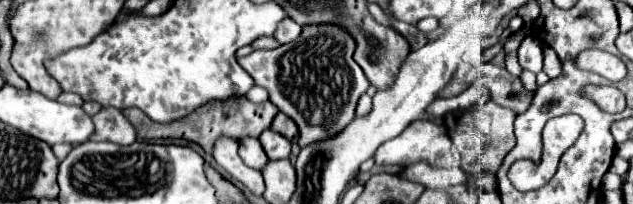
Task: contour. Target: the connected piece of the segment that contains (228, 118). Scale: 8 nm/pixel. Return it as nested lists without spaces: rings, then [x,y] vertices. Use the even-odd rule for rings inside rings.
[[[230,97],[224,101],[210,101],[202,107],[198,107],[198,111],[192,111],[190,115],[186,115],[184,119],[178,119],[176,123],[156,123],[150,121],[142,111],[138,109],[126,109],[122,111],[124,117],[134,125],[136,135],[140,139],[186,139],[186,141],[194,141],[198,143],[206,153],[212,153],[214,141],[220,135],[230,135],[232,139],[242,139],[242,137],[258,137],[264,129],[268,129],[272,125],[272,119],[276,117],[280,109],[270,103],[252,103],[246,97]]]

